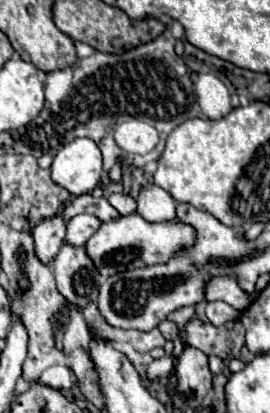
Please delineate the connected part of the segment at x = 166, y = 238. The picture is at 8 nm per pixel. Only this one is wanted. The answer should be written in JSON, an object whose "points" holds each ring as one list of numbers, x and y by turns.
{"points":[[127,215,117,221,103,223,97,233,87,241,87,257,95,263,101,275,109,277,127,269,139,269,143,265,155,265,155,263,167,263,173,251,193,245,195,241,195,229,191,225,181,223,179,219,167,221,167,223,149,223,139,215]]}

